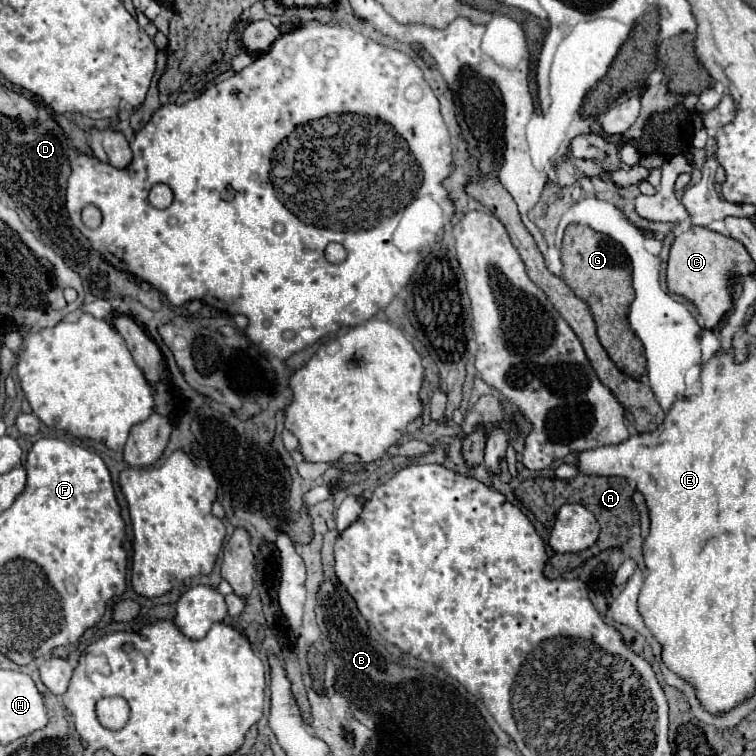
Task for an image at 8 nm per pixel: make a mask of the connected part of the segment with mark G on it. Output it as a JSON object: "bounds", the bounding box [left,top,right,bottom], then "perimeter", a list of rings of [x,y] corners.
{"bounds":[561,223,645,379],"perimeter":[[[573,223],[565,229],[561,259],[563,281],[573,289],[577,297],[581,297],[589,305],[597,323],[597,335],[601,345],[607,349],[609,357],[623,373],[639,379],[645,371],[645,357],[643,345],[631,331],[627,321],[629,305],[635,297],[635,291],[631,287],[631,261],[627,253],[609,235],[603,235],[587,225]]]}

